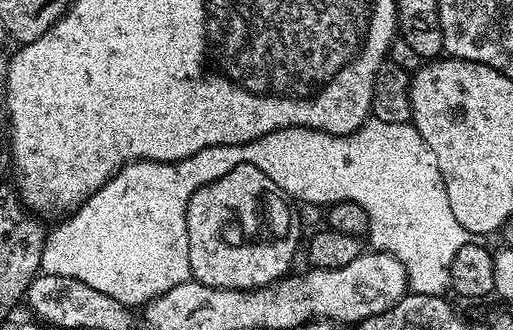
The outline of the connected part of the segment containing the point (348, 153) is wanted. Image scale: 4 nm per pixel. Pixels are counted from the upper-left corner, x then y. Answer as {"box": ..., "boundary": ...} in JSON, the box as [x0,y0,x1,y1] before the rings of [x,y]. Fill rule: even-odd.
{"box":[41,119,471,307],"boundary":[[[370,119],[365,124],[360,125],[355,132],[347,134],[346,137],[331,135],[330,133],[324,133],[318,129],[308,129],[307,127],[287,127],[286,129],[277,130],[276,133],[263,135],[246,145],[207,147],[203,151],[195,151],[195,155],[191,155],[182,161],[130,161],[110,181],[102,181],[99,191],[92,193],[78,209],[74,209],[64,220],[57,223],[62,223],[62,225],[57,225],[54,229],[50,228],[48,230],[45,246],[43,247],[43,255],[41,256],[41,273],[63,275],[67,279],[79,279],[79,283],[87,283],[87,287],[95,287],[95,291],[99,291],[103,295],[111,295],[111,299],[115,299],[127,307],[134,307],[133,305],[137,305],[137,307],[142,306],[151,298],[158,297],[160,293],[171,291],[171,287],[179,287],[179,283],[190,280],[191,277],[189,272],[189,244],[187,243],[187,215],[185,214],[191,195],[195,195],[195,191],[204,185],[210,185],[215,179],[227,175],[227,171],[231,171],[235,167],[246,163],[258,165],[260,169],[270,174],[274,183],[282,186],[286,197],[294,202],[317,204],[322,207],[328,207],[340,201],[359,203],[359,207],[363,207],[363,211],[367,211],[369,221],[377,221],[377,243],[373,249],[378,253],[390,253],[392,257],[399,259],[403,263],[405,274],[409,276],[410,282],[448,282],[451,275],[451,259],[455,259],[455,254],[459,252],[459,247],[463,247],[471,240],[470,233],[461,226],[459,219],[455,219],[455,211],[451,211],[451,203],[447,199],[447,187],[445,186],[443,175],[439,171],[439,163],[435,159],[431,147],[427,147],[427,143],[421,138],[416,127],[411,123],[383,123],[376,119]]]}

